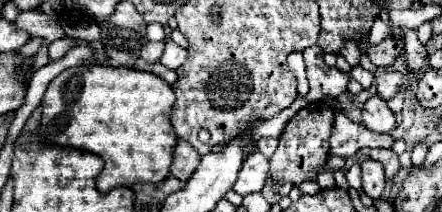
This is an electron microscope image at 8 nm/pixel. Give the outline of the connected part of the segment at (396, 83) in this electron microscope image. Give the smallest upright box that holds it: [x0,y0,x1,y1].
[375,71,403,101]

